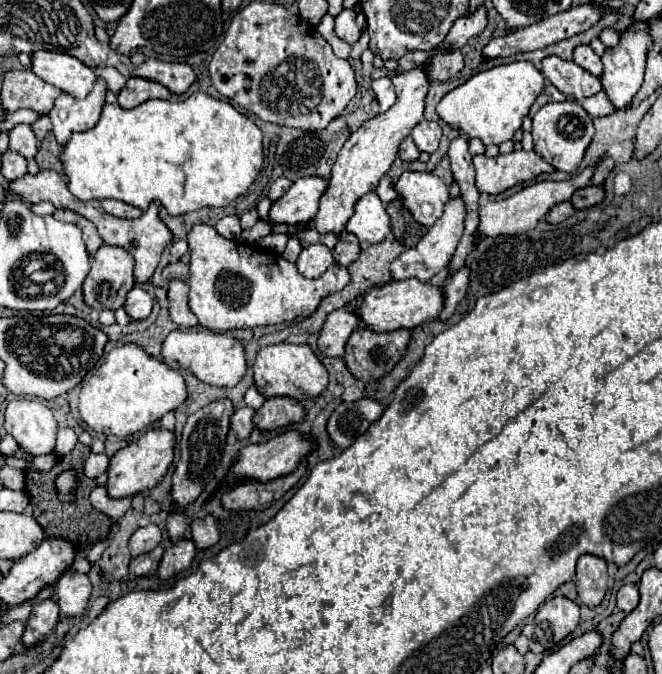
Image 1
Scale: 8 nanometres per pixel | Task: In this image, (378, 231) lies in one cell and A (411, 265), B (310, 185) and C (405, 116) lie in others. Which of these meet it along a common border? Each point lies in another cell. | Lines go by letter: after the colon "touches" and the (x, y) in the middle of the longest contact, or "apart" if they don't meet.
A: apart
B: apart
C: touches (355, 205)

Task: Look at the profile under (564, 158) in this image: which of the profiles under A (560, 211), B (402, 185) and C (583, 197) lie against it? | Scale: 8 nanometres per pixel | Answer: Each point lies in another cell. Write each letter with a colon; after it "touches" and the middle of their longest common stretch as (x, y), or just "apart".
A: apart
B: apart
C: apart

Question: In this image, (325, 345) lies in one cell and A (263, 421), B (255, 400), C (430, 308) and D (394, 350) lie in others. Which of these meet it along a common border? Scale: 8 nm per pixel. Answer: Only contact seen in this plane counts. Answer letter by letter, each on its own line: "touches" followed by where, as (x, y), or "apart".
A: apart
B: apart
C: touches (357, 315)
D: touches (347, 341)

